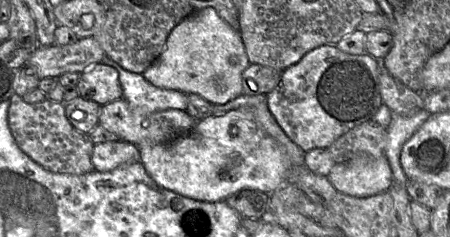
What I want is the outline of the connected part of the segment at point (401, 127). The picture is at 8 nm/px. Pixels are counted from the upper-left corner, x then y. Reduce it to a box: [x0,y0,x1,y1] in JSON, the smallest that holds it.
[385,110,432,188]

